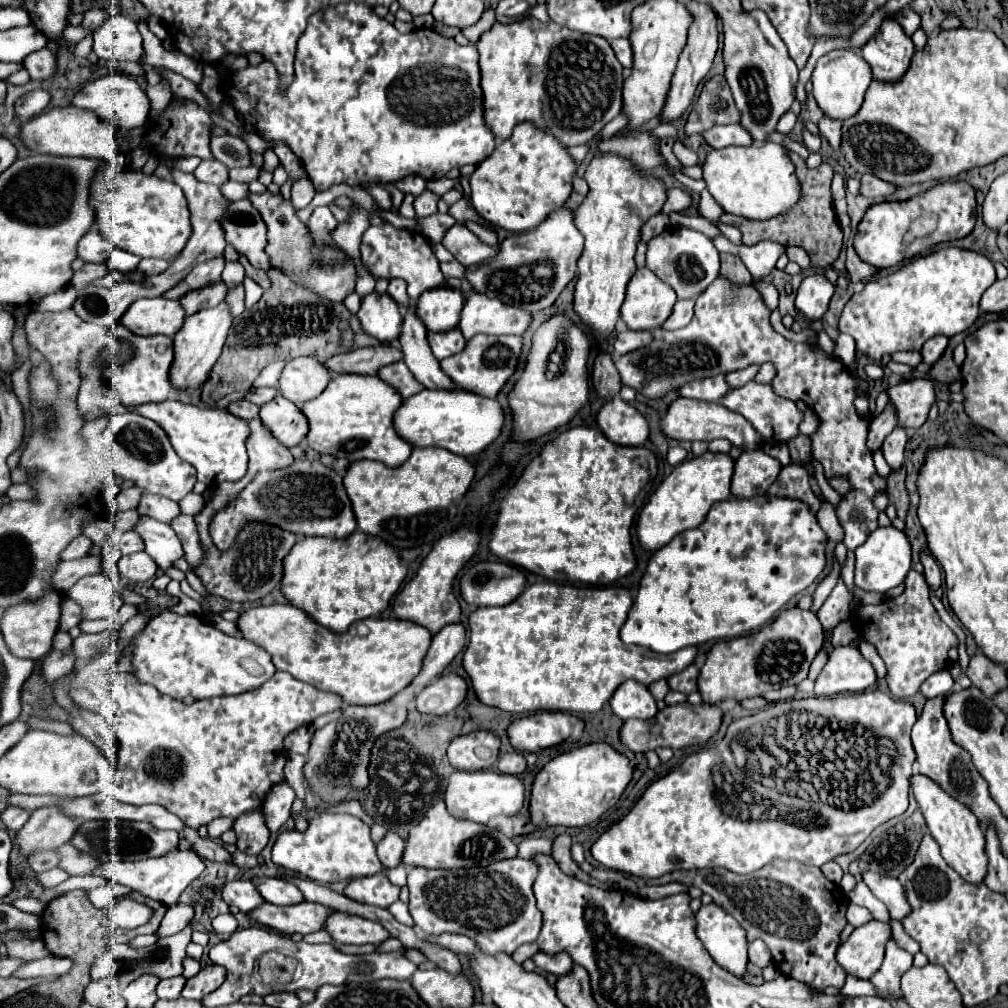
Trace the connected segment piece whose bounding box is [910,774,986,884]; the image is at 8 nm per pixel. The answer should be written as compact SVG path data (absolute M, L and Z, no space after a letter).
M912 774L910 776L910 786L914 790L916 802L928 822L932 838L940 844L942 848L942 858L952 866L966 882L980 884L984 882L986 876L986 852L984 852L984 842L986 838L982 836L978 818L972 814L970 808L966 808L962 802L952 798L948 792L944 792L934 780L922 774Z

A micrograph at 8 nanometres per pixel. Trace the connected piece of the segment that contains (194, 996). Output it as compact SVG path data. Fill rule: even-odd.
M218 964L204 966L196 976L188 978L182 990L182 996L188 1000L202 1000L206 994L214 992L226 978L226 968Z

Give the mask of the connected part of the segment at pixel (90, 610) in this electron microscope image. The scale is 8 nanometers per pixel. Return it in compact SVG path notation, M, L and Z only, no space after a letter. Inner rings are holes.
M92 574L80 578L70 590L68 596L82 606L84 620L102 618L102 608L108 608L114 600L116 584L102 574Z

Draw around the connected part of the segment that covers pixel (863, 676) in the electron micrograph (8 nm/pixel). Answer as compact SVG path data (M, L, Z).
M838 646L830 652L826 666L822 668L814 694L836 696L842 692L864 692L876 684L876 672L872 664L852 646Z

